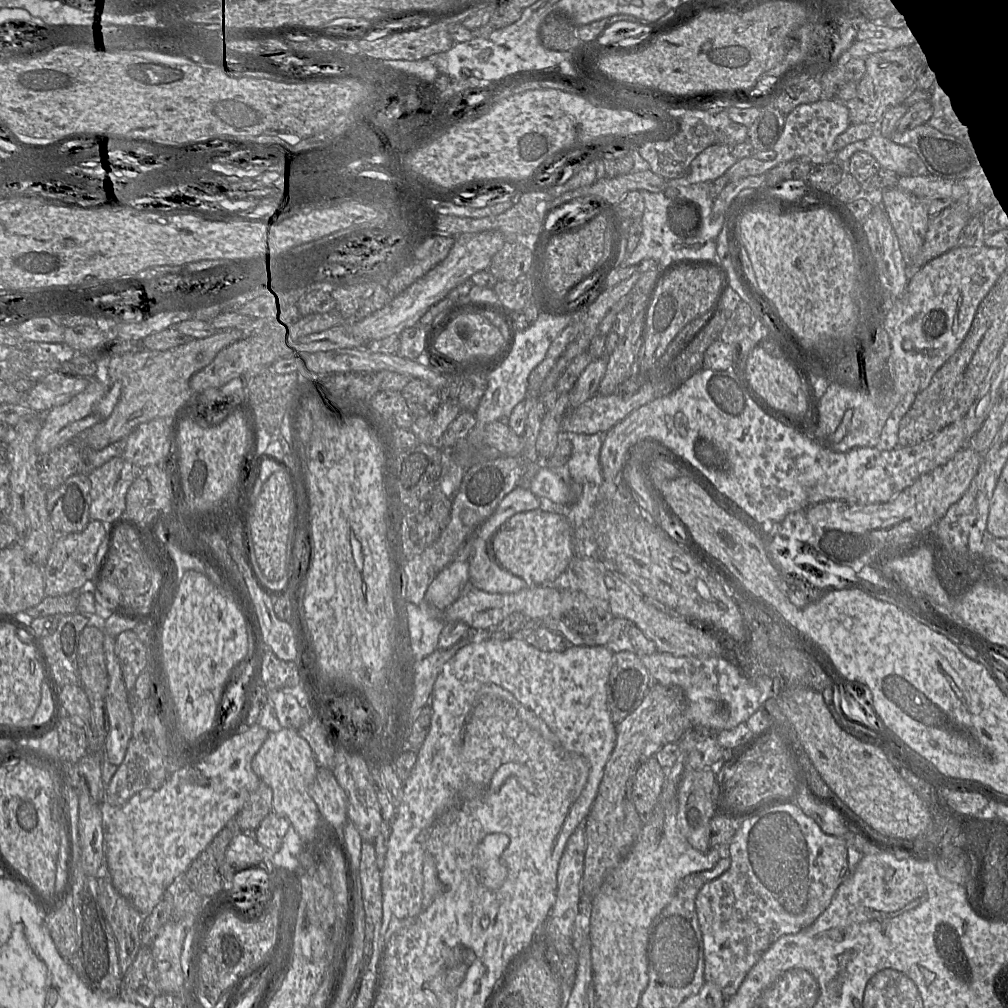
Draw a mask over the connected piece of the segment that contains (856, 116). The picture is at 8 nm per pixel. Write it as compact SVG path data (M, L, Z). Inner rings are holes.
M905 49L886 50L865 58L866 70L857 83L856 96L845 103L850 124L876 124L891 107L904 102L914 91L913 71L910 69Z

